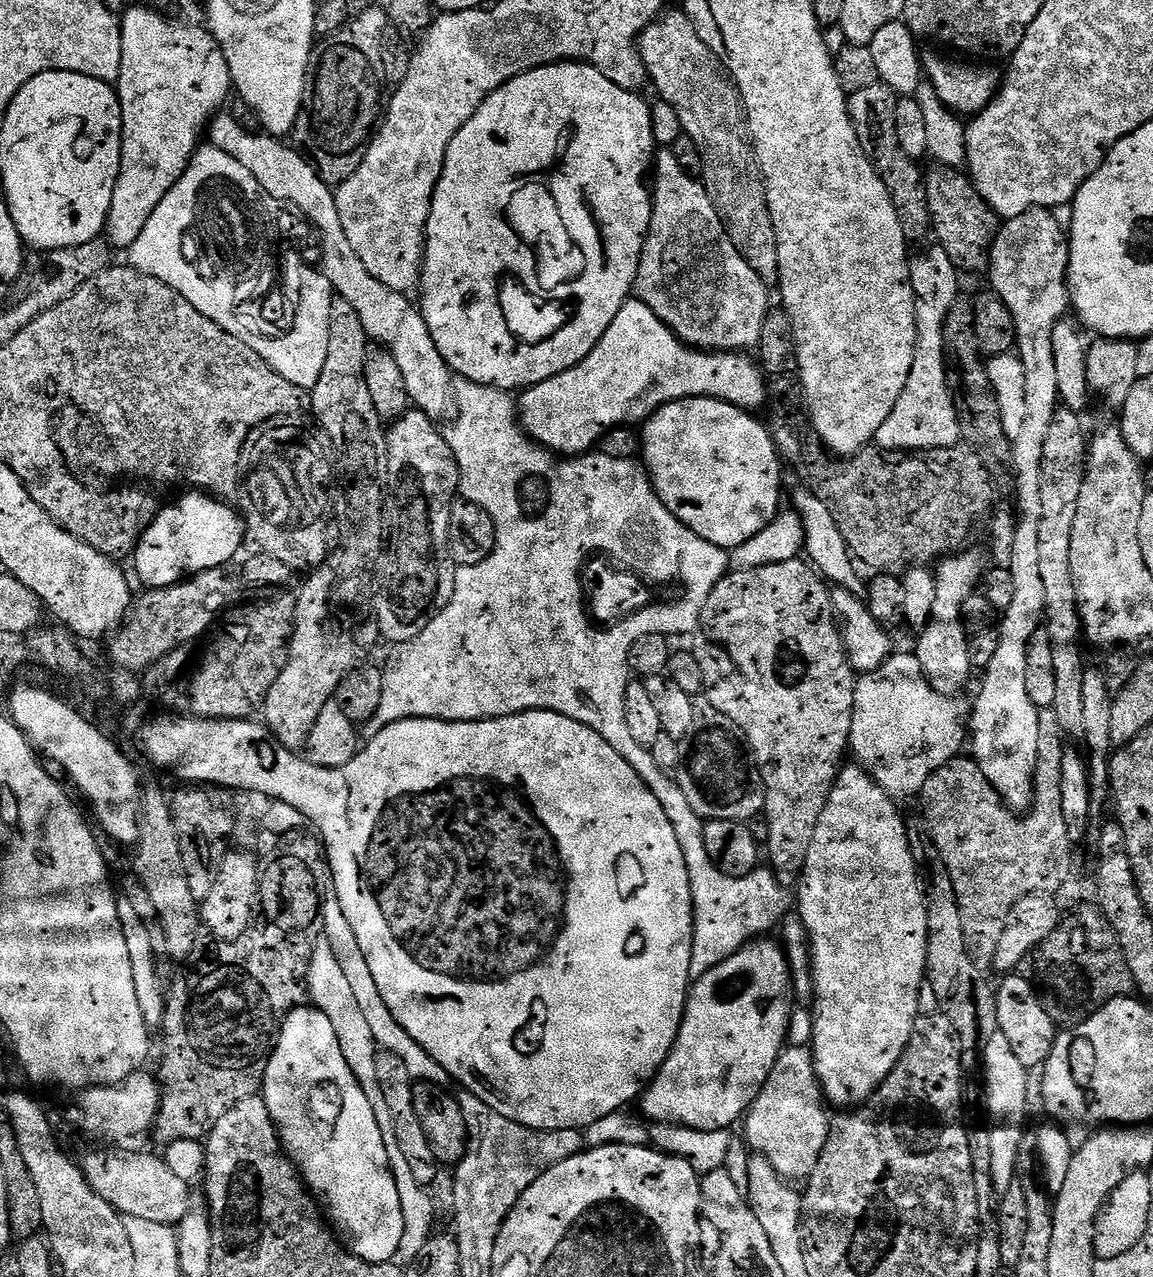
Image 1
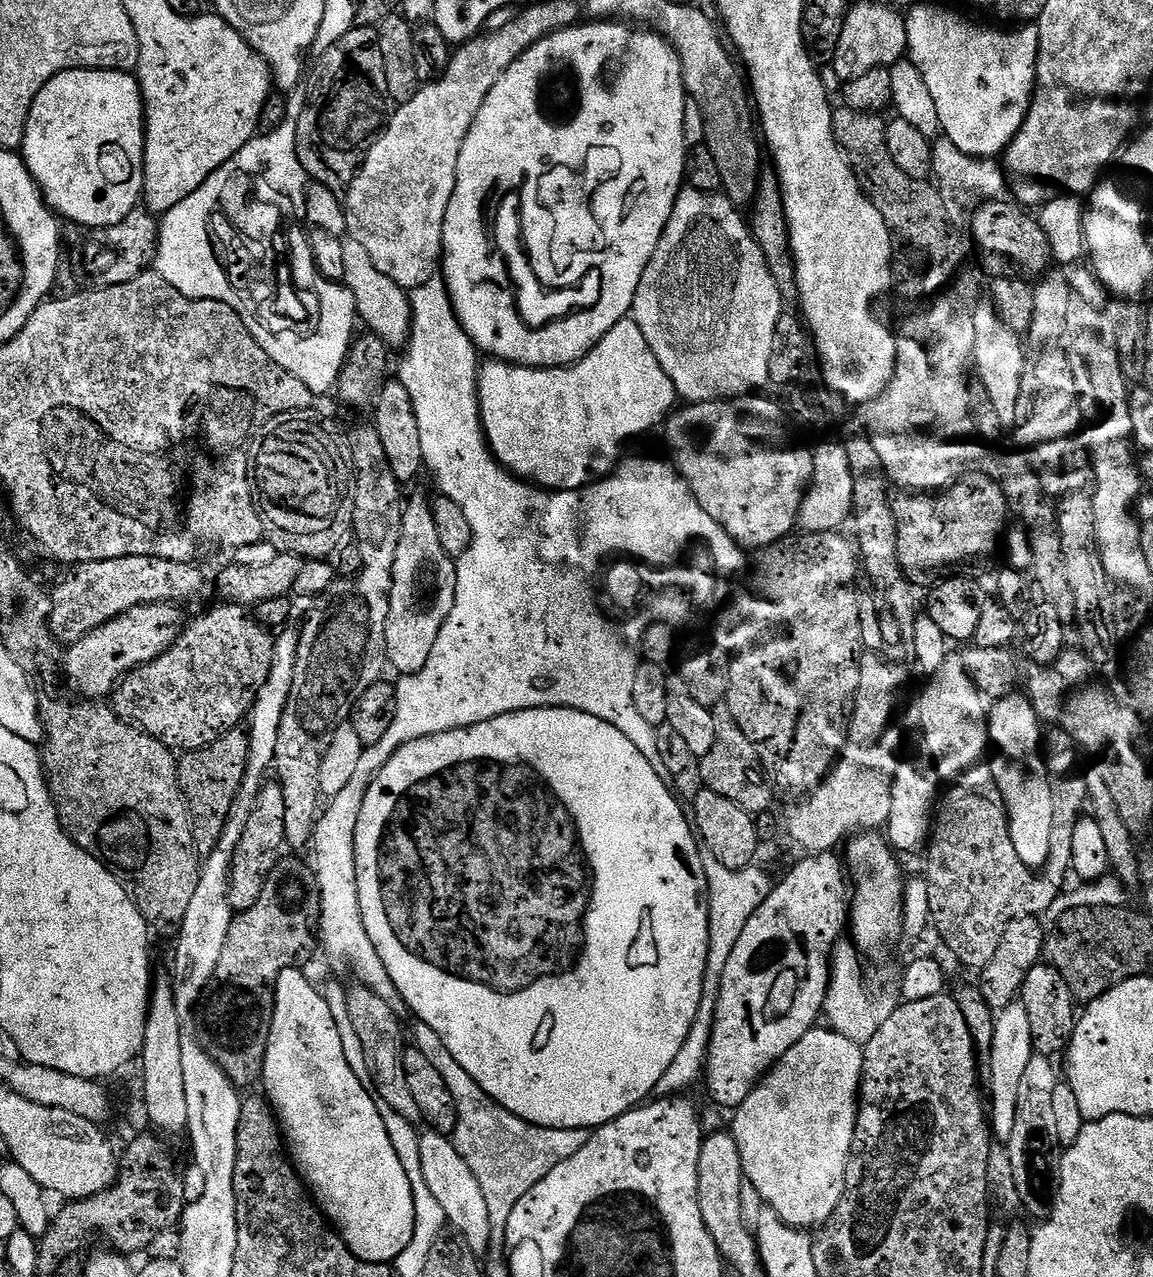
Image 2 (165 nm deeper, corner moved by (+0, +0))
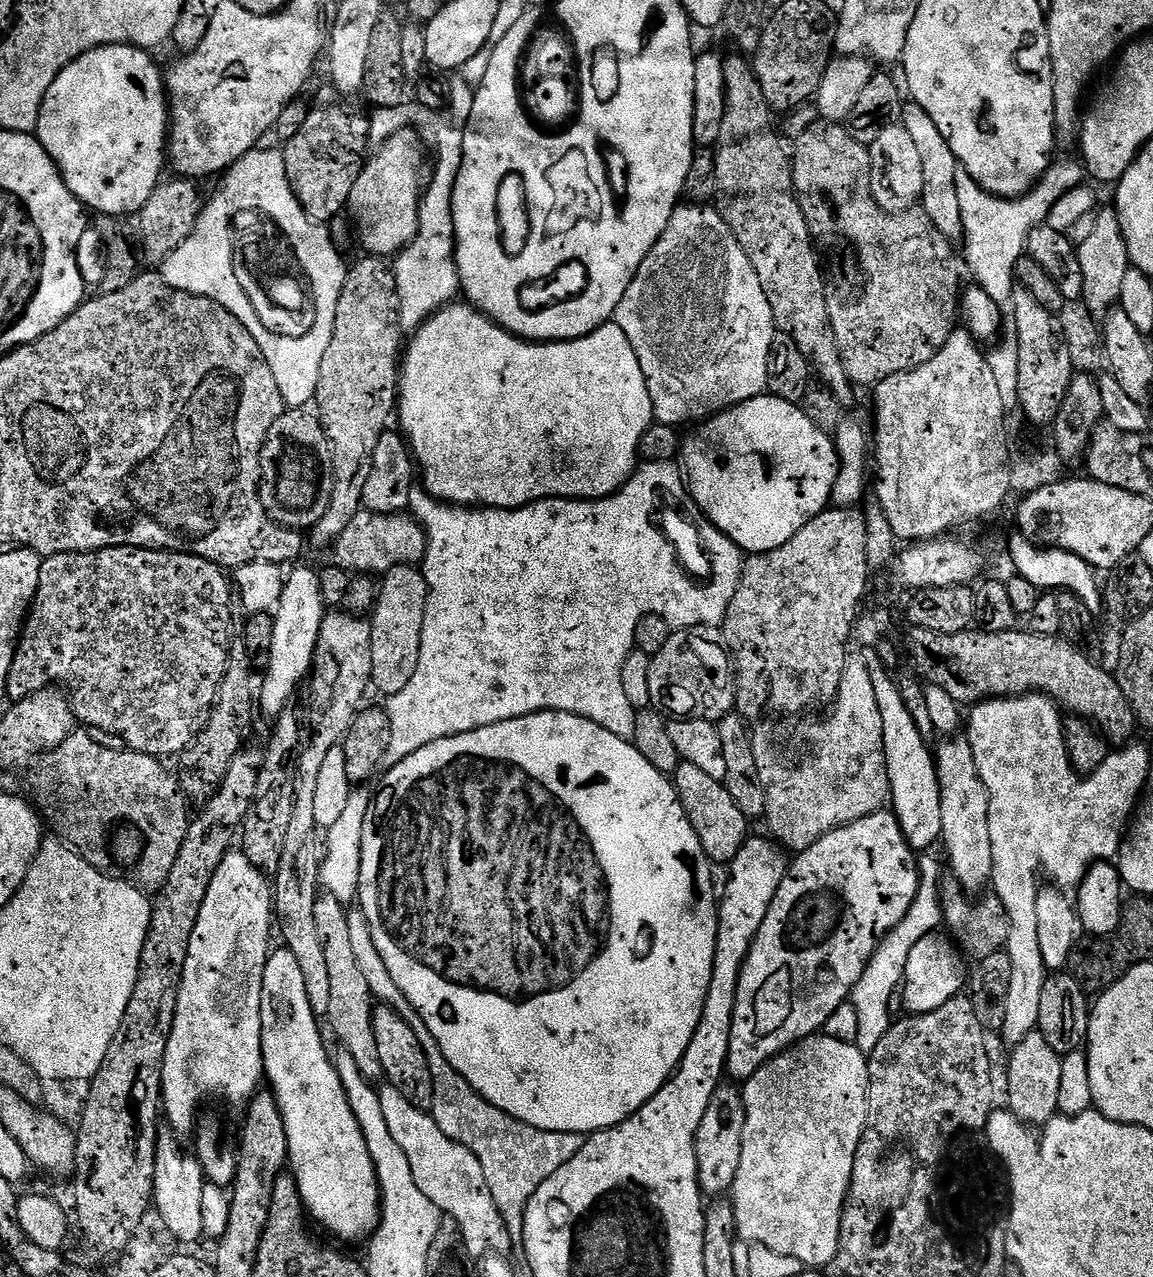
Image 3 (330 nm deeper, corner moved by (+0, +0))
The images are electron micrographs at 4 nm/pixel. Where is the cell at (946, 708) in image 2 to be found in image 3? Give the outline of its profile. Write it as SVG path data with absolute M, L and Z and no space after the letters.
M948 738L944 745L935 749L936 774L940 783L940 797L942 798L942 848L948 851L948 864L952 867L951 875L959 882L965 893L983 893L992 883L992 867L994 854L990 842L990 802L988 791L978 774L978 766L974 762L974 750L964 738Z

